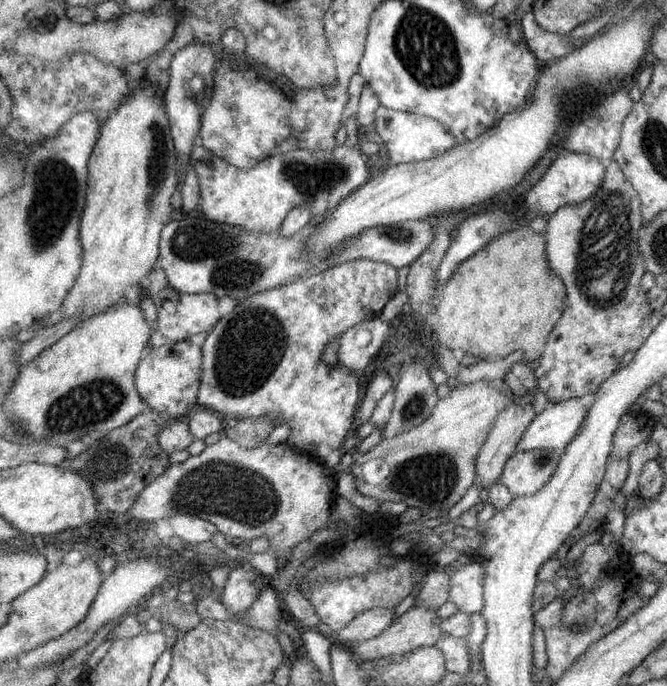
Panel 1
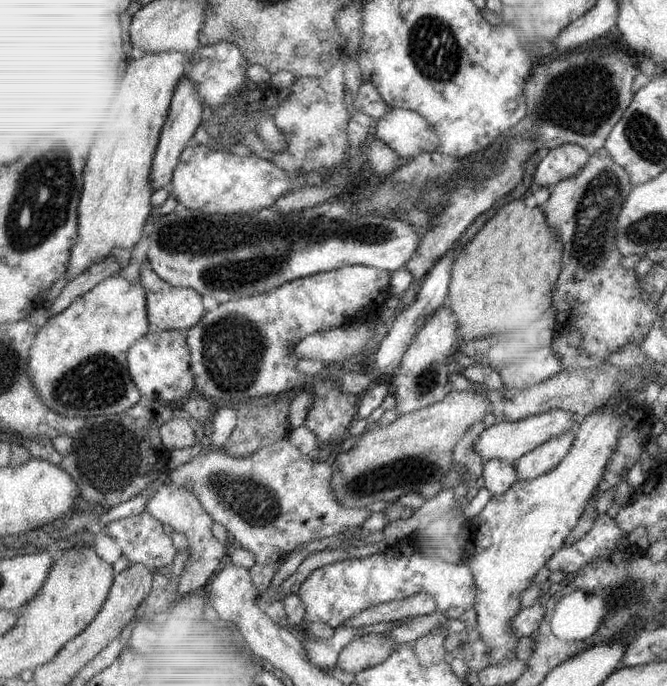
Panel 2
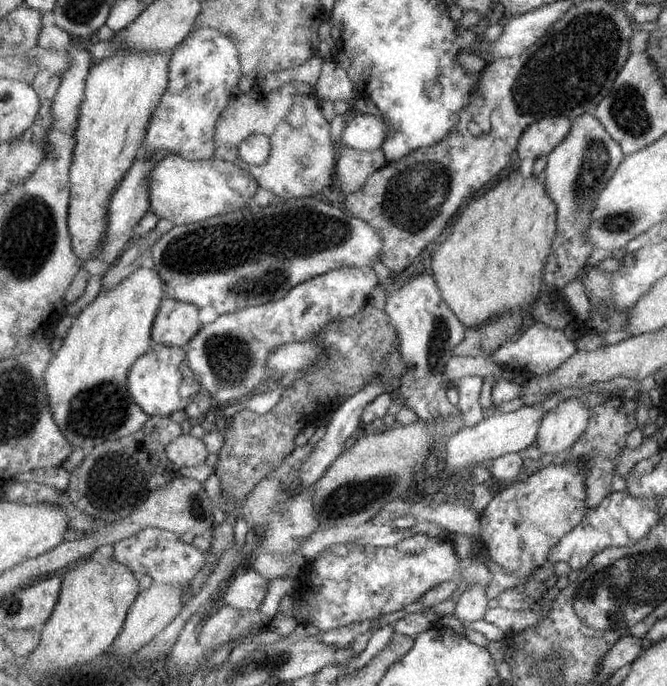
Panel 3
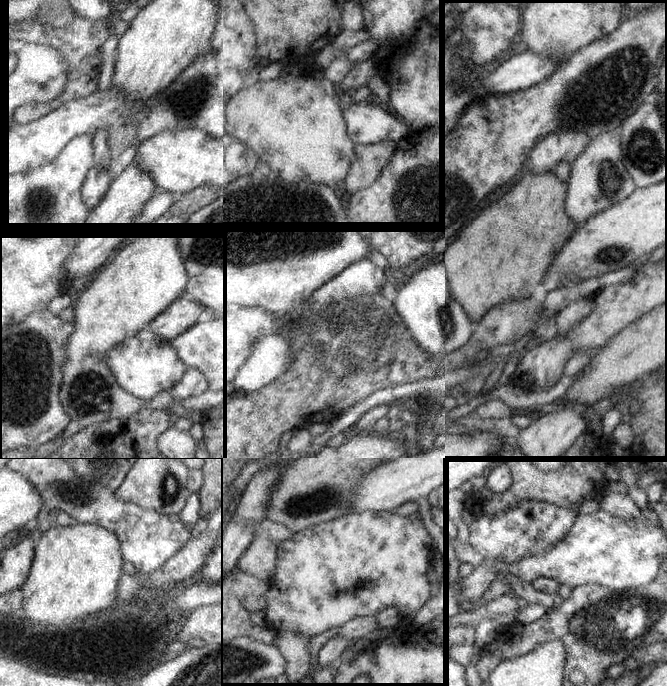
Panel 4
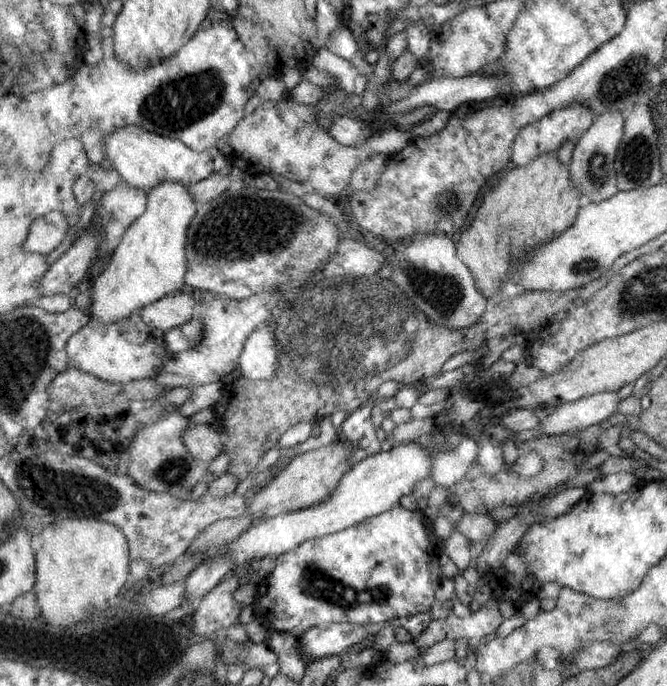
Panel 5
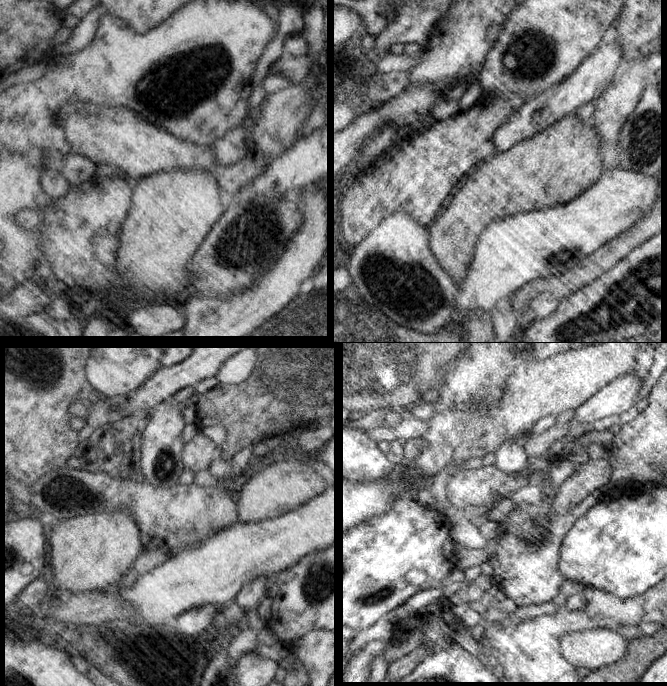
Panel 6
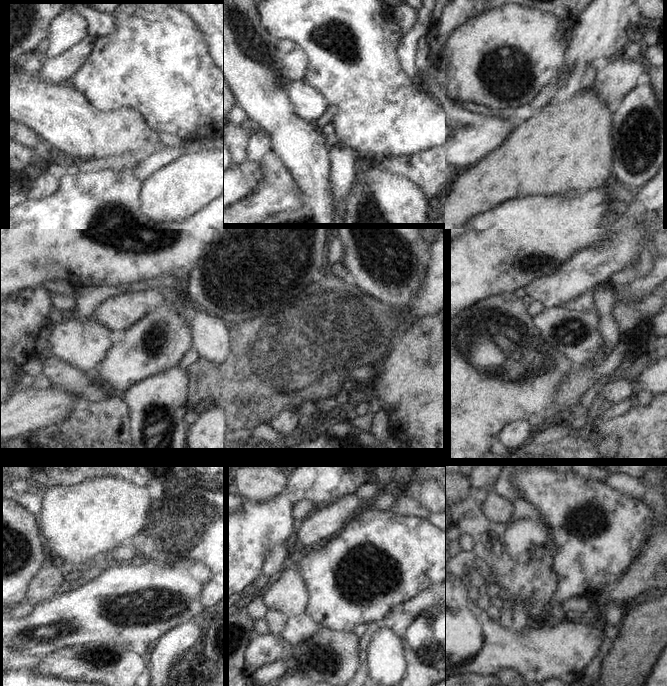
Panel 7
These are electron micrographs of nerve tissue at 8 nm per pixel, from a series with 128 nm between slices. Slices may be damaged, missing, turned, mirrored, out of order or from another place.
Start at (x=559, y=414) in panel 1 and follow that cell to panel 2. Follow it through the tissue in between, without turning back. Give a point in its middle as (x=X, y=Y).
(x=505, y=441)

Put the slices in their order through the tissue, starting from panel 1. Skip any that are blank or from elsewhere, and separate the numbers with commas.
1, 2, 3, 4, 5, 6, 7

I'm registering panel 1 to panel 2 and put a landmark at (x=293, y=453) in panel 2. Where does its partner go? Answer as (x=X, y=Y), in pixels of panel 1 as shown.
(x=293, y=456)

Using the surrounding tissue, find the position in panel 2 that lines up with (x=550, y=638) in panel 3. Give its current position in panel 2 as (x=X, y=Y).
(x=523, y=653)

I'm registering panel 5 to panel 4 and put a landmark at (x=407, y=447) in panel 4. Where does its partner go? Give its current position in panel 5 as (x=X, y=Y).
(x=390, y=444)

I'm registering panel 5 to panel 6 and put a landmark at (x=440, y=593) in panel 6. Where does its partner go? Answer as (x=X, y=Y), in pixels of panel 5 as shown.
(x=438, y=600)

